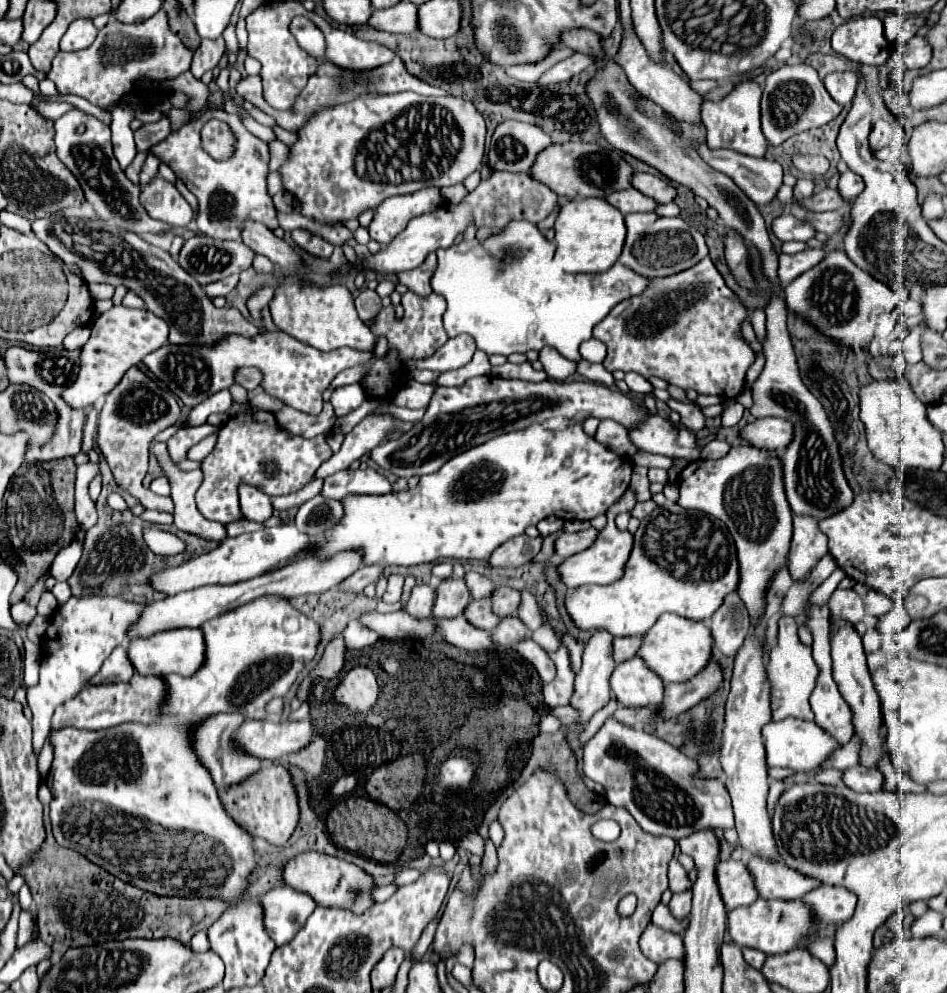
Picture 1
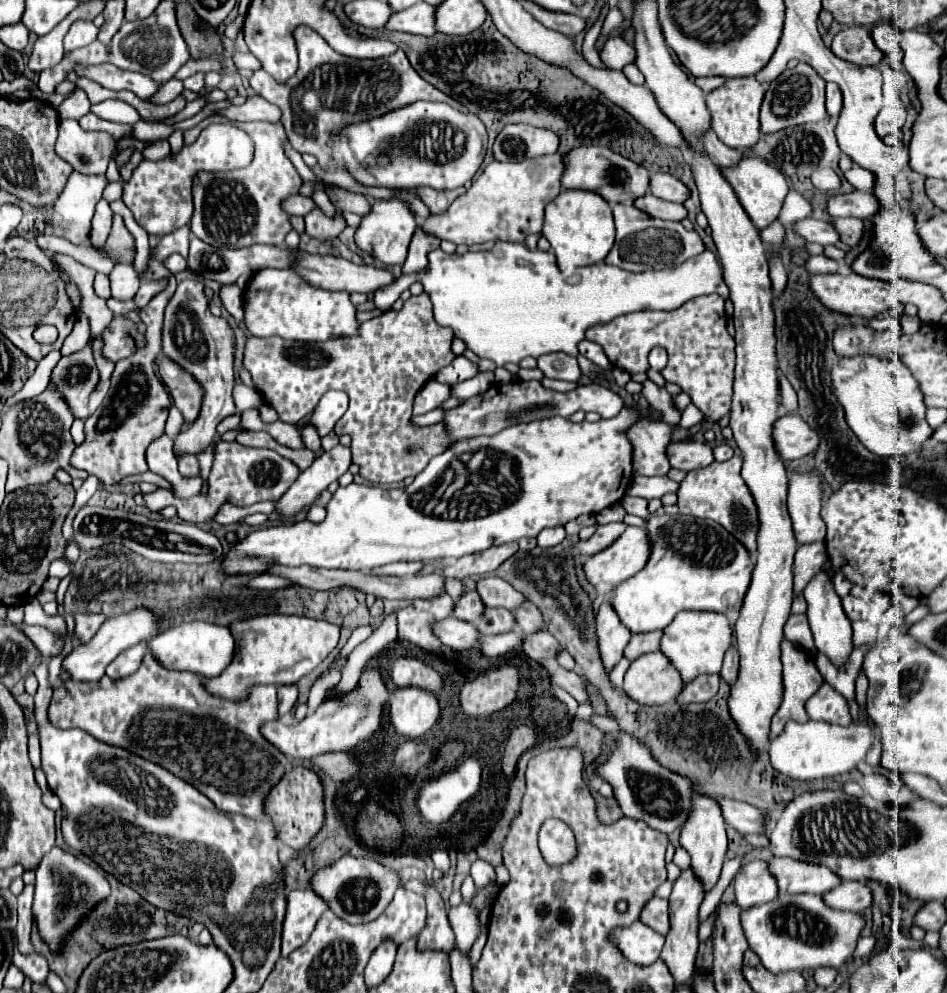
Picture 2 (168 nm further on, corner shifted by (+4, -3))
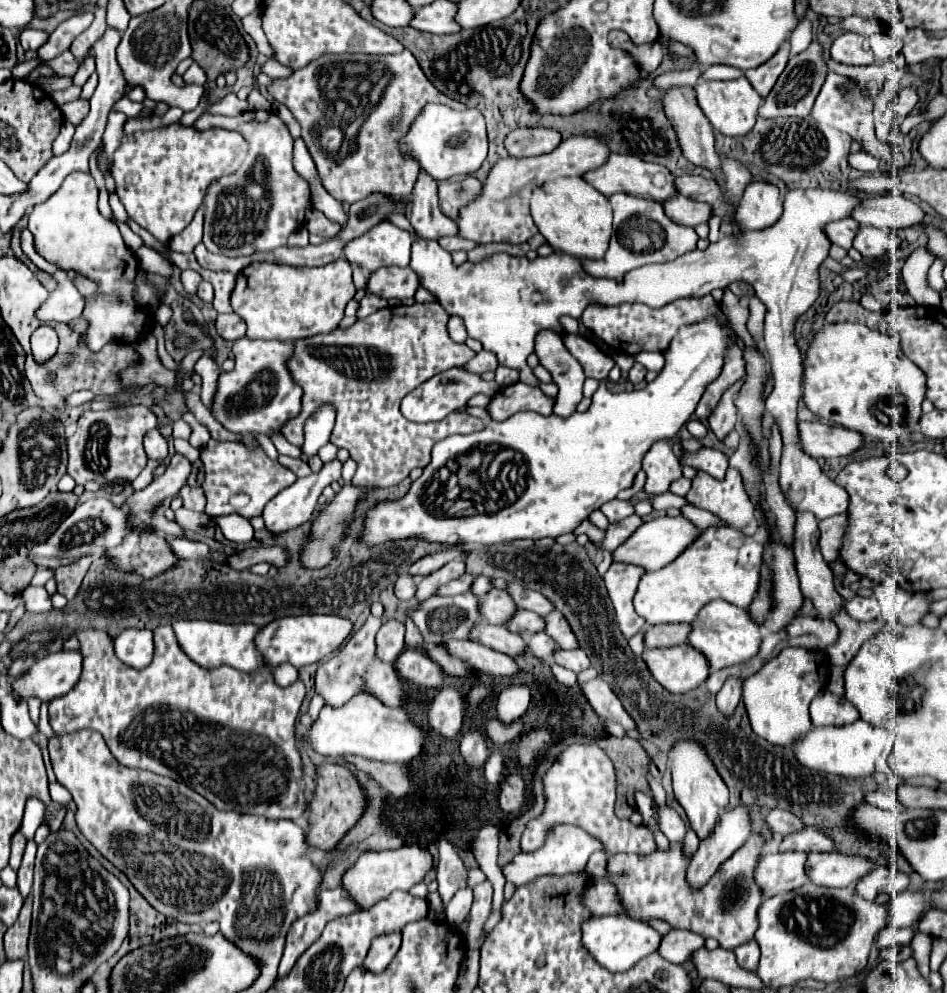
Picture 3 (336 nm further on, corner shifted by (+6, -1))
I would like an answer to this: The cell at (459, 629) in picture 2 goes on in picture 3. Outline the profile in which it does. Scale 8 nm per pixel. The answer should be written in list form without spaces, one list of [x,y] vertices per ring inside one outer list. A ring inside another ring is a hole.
[[[477,620],[473,624],[473,628],[469,632],[469,640],[477,642],[481,646],[487,646],[491,650],[499,650],[499,652],[509,654],[509,656],[517,656],[517,654],[523,654],[527,650],[525,640],[521,636],[507,632],[505,626],[487,624],[485,620]]]

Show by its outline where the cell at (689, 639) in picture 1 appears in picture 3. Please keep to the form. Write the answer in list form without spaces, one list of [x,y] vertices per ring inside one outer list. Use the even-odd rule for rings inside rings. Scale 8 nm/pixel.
[[[713,600],[705,604],[689,626],[691,626],[691,632],[685,644],[689,644],[691,648],[695,648],[707,658],[711,672],[747,662],[751,656],[755,656],[761,644],[759,628],[757,624],[751,622],[749,612],[745,608],[735,608],[733,604],[727,604],[723,600]]]

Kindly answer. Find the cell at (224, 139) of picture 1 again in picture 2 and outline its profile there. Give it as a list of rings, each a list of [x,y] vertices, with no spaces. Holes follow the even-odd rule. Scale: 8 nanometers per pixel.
[[[209,124],[193,144],[183,144],[177,154],[169,154],[159,162],[141,160],[131,178],[123,184],[123,202],[133,212],[135,222],[153,236],[165,236],[189,224],[193,214],[193,178],[199,168],[207,172],[229,172],[243,168],[253,160],[253,140],[239,126]]]

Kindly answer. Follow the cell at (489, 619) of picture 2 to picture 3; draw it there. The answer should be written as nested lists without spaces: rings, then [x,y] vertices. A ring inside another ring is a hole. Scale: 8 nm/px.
[[[517,610],[509,620],[507,620],[507,630],[519,636],[529,636],[533,632],[543,630],[543,620],[535,614],[535,612],[527,612],[527,610]]]

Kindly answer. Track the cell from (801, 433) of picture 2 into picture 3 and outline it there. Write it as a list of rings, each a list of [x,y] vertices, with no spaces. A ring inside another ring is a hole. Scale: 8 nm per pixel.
[[[799,422],[797,442],[811,458],[833,458],[847,456],[863,446],[859,432],[843,426],[827,426],[821,422]]]

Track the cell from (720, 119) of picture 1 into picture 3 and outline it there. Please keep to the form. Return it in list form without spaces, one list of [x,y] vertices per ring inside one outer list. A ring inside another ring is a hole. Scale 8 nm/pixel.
[[[741,76],[737,80],[727,80],[727,82],[715,82],[715,80],[699,80],[695,84],[697,92],[697,102],[703,110],[703,114],[709,118],[711,126],[721,132],[723,136],[745,136],[751,132],[757,120],[757,110],[763,102],[763,98],[757,94],[757,90],[751,86],[751,82]]]

